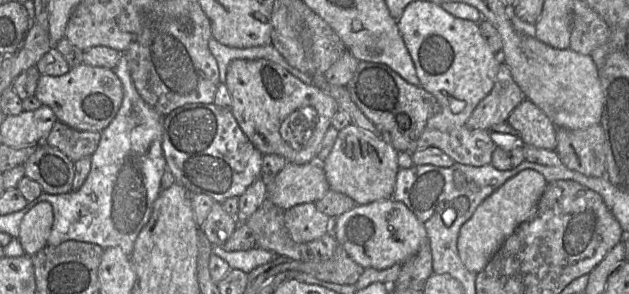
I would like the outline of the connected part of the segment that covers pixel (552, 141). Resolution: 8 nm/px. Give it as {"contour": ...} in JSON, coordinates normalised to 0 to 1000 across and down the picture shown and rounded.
{"contour":[[[830,344],[804,412],[824,449],[833,493],[882,514],[886,432],[846,344]]]}

